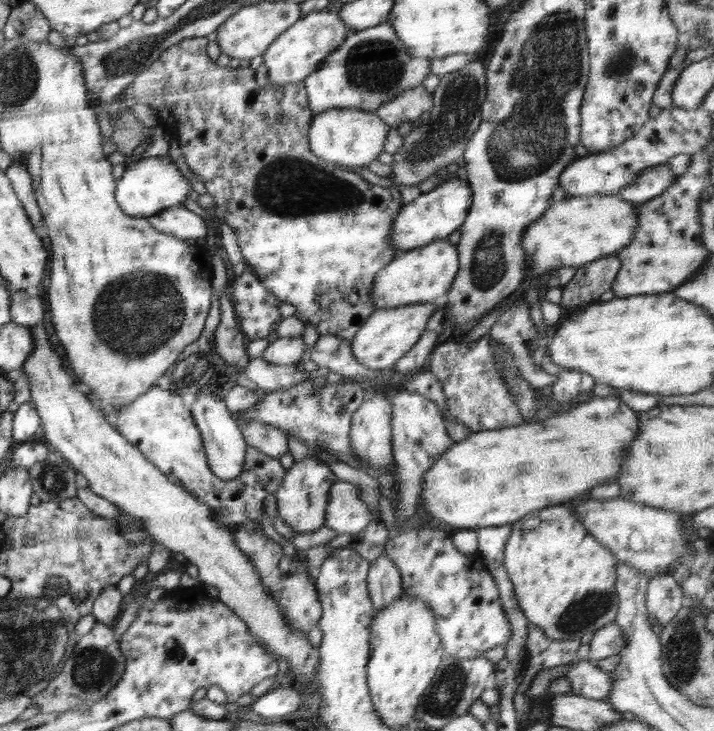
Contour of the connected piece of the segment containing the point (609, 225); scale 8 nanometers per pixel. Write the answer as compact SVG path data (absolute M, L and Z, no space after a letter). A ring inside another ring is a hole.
M616 194L572 197L553 204L523 235L523 250L527 254L526 268L540 277L545 271L562 266L580 267L607 258L629 246L638 226L638 207Z

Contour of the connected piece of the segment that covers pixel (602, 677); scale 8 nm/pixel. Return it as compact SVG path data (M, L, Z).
M584 660L570 666L562 677L570 681L571 694L601 701L612 692L612 684L614 684L612 673L600 669L596 666L596 662Z

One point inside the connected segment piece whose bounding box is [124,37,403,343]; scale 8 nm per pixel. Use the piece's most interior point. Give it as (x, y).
(316, 236)

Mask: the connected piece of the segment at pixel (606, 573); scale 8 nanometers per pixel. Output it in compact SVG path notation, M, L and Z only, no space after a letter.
M553 505L513 522L504 549L504 562L522 613L532 625L540 627L546 637L554 639L557 645L574 638L589 642L592 634L614 622L618 612L615 585L617 558L608 547L588 534L572 506Z

